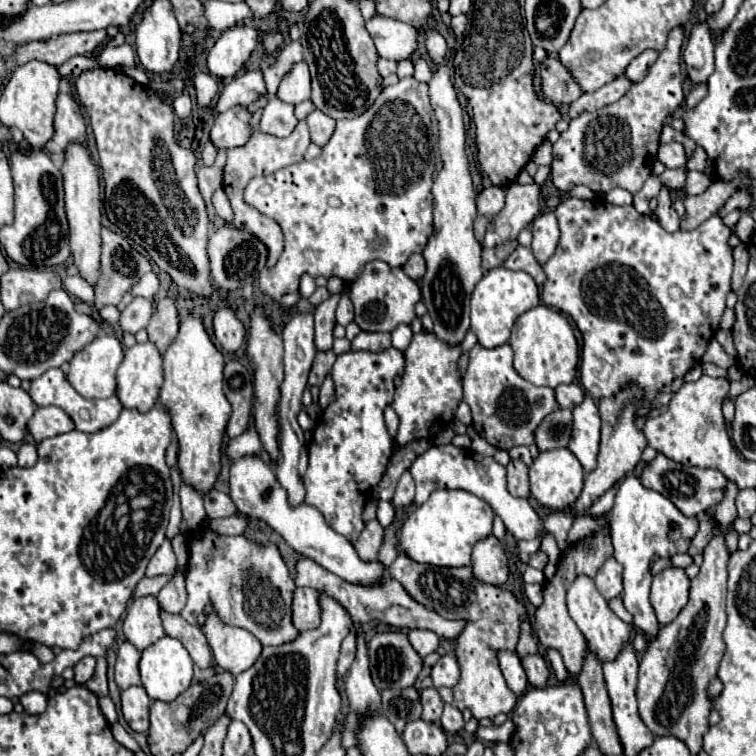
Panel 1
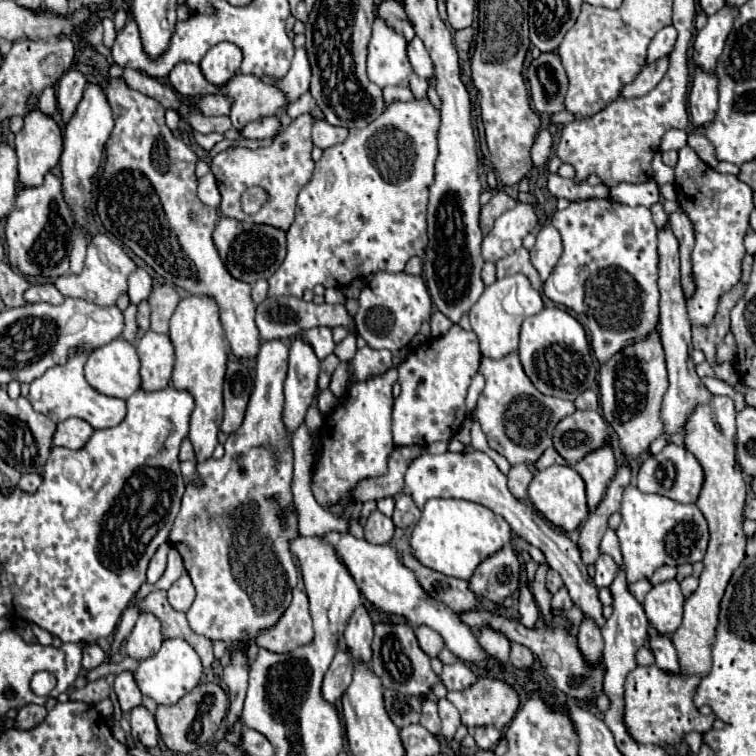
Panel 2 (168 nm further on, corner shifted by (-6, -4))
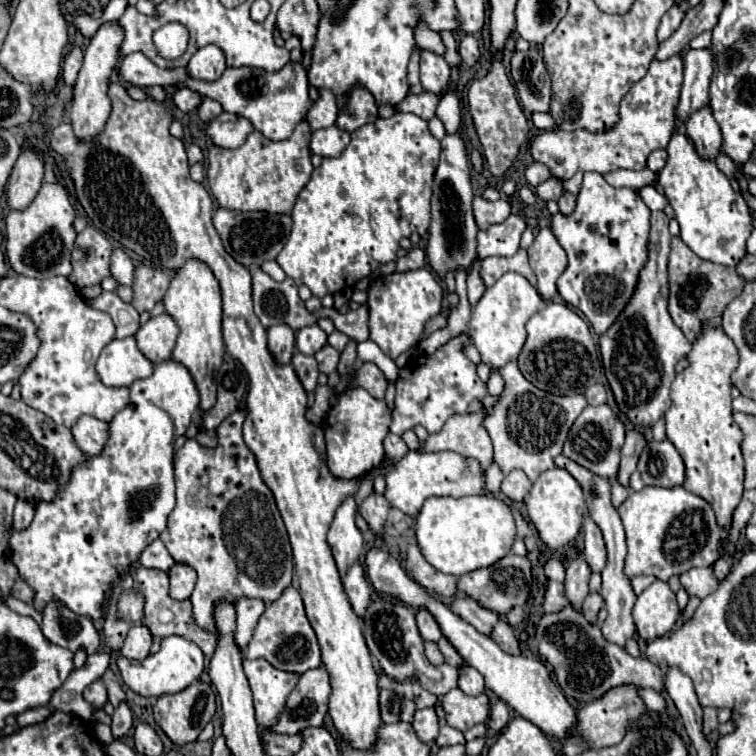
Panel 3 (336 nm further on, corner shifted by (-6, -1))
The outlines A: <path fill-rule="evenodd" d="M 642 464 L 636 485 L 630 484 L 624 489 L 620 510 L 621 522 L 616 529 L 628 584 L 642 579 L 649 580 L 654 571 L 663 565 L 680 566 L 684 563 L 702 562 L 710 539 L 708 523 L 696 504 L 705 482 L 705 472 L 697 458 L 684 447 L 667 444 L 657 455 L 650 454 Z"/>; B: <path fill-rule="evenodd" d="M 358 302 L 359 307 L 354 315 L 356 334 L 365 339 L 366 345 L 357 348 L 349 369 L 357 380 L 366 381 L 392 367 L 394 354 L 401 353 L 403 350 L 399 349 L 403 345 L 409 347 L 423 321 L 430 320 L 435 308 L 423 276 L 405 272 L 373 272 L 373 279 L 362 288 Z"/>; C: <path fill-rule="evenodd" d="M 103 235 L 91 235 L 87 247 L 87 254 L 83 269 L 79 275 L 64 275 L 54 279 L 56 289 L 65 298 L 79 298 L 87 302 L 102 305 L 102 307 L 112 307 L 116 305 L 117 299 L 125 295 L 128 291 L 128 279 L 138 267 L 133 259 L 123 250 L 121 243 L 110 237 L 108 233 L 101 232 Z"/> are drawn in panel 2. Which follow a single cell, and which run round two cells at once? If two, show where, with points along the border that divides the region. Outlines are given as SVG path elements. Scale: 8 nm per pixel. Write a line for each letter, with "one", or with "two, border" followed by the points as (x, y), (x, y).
A: two, border (636, 483), (644, 492), (654, 492), (678, 502), (695, 504)
B: two, border (366, 344), (377, 349), (387, 349), (393, 354)
C: one

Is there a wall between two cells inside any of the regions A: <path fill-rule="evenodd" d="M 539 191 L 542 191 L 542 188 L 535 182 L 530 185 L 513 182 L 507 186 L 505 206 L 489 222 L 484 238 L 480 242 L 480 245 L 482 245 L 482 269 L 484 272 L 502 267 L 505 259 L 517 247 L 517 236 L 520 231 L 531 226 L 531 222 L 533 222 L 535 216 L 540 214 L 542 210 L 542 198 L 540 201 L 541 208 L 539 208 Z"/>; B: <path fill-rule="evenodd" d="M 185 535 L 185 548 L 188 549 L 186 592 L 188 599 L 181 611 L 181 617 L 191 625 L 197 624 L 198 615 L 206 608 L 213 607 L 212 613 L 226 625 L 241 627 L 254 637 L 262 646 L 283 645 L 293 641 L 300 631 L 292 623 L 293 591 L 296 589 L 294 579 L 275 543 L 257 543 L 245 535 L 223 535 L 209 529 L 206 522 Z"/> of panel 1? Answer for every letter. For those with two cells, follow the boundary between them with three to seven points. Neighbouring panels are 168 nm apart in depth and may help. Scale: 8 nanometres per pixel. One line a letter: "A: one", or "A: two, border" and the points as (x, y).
A: two, border (516, 240), (499, 244), (482, 248)
B: one

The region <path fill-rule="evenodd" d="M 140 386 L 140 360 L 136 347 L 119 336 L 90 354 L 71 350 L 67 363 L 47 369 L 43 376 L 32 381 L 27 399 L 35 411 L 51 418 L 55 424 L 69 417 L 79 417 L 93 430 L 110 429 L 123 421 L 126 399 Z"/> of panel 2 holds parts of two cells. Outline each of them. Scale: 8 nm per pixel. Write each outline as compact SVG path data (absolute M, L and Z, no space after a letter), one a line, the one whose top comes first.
M123 336L117 337L107 345L102 345L88 354L88 359L84 363L84 375L91 388L102 395L126 400L141 386L140 360L136 347L127 342Z
M71 350L67 363L47 369L43 376L32 381L27 399L35 411L51 418L55 424L69 417L79 417L79 419L87 421L93 430L116 427L125 418L126 400L102 395L91 388L84 375L84 363L87 359L87 353Z

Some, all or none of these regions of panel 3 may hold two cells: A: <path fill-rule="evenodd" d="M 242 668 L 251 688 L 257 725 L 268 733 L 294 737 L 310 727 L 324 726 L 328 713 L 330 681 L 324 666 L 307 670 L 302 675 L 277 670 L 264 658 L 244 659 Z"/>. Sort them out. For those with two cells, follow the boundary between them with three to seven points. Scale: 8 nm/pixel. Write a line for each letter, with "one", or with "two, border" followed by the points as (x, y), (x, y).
A: two, border (300, 675), (287, 694), (282, 710), (275, 719), (275, 722), (262, 729)

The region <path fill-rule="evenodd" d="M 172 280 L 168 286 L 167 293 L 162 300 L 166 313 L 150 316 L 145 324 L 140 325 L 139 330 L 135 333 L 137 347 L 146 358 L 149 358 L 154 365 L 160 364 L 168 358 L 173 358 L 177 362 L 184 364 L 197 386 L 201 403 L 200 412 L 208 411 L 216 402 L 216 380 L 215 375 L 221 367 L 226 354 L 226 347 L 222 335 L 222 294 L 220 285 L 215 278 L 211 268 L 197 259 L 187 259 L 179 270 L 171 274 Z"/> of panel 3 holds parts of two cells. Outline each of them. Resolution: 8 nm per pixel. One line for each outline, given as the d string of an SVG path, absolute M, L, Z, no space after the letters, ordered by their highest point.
M187 259L179 270L171 274L172 280L162 300L166 314L170 314L179 327L172 358L184 364L197 386L201 403L200 412L208 411L216 402L215 375L226 354L222 335L222 294L211 268L197 259Z
M170 314L150 316L135 333L137 347L154 365L172 357L179 327Z

